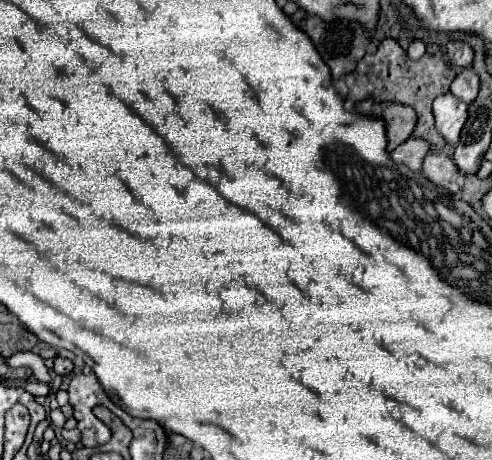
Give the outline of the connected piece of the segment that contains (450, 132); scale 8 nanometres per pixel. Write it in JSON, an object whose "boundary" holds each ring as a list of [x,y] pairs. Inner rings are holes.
{"boundary":[[[444,94],[444,98],[436,98],[434,102],[434,118],[436,130],[444,136],[444,140],[452,146],[460,140],[460,130],[468,118],[468,106],[452,94]]]}

